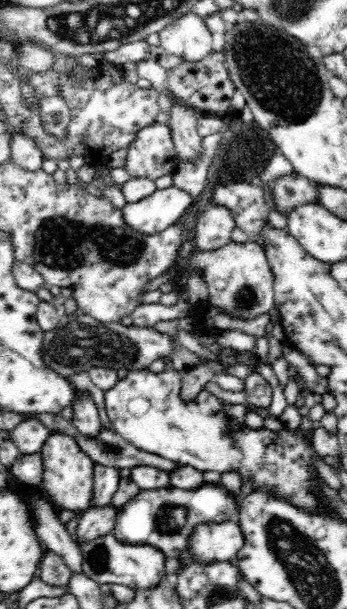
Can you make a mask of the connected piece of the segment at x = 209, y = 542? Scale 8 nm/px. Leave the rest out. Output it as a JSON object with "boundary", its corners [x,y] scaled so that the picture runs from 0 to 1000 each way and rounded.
{"boundary":[[[683,854],[568,860],[545,883],[545,900],[516,913],[519,928],[585,921],[617,924],[677,918],[706,893],[700,872]]]}

